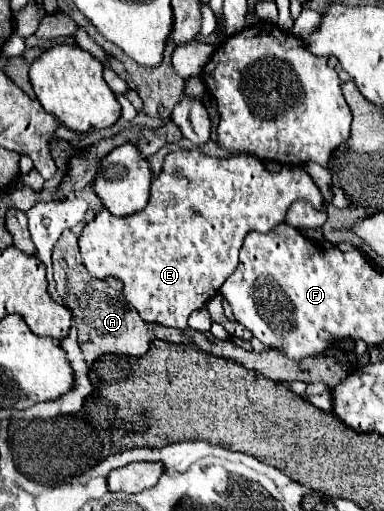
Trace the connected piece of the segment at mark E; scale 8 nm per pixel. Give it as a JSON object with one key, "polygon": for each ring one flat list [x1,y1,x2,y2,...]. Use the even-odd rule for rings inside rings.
{"polygon":[[177,149,165,157,161,173,153,179,153,195,141,213,113,217,103,209,93,221,85,223,83,233,79,235,81,261,95,279,121,279,125,299,145,321,185,329,191,311,205,307,237,267,237,253,245,235,251,231,269,233,277,223,285,221,289,205,297,199,307,199,317,209,323,205,321,191,301,165,283,165,279,173,269,173,261,159,247,153,219,159,201,153,199,149],[175,167,181,169,181,177,173,175]]}

